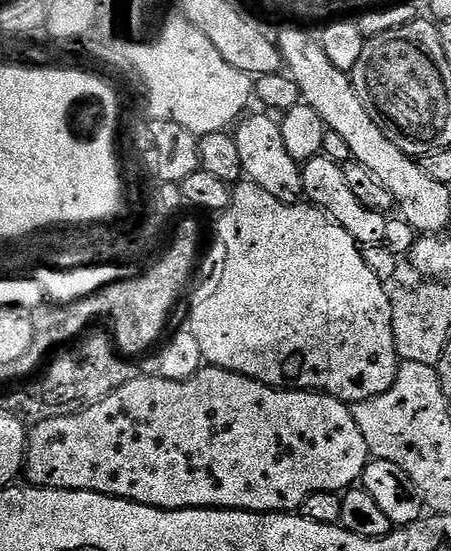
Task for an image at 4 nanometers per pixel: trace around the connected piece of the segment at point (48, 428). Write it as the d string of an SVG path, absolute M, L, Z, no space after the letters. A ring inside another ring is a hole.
M212 366L186 380L142 375L107 398L82 407L78 416L59 414L32 425L23 476L35 488L62 488L118 496L152 508L220 508L293 514L311 494L344 493L360 481L371 459L350 405L324 392L273 388Z

